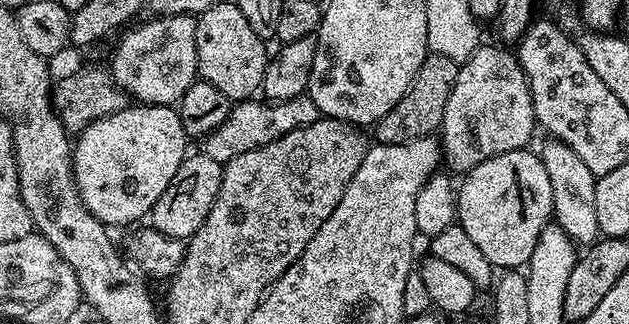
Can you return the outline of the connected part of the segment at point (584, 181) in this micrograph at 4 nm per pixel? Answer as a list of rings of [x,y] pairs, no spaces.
[[[551,136],[545,137],[545,142],[538,146],[538,153],[546,173],[550,176],[550,192],[552,193],[552,217],[555,225],[566,232],[566,236],[581,247],[587,248],[601,237],[598,228],[598,215],[594,212],[594,188],[597,176],[586,168],[582,156],[574,152],[564,142],[559,142]]]

